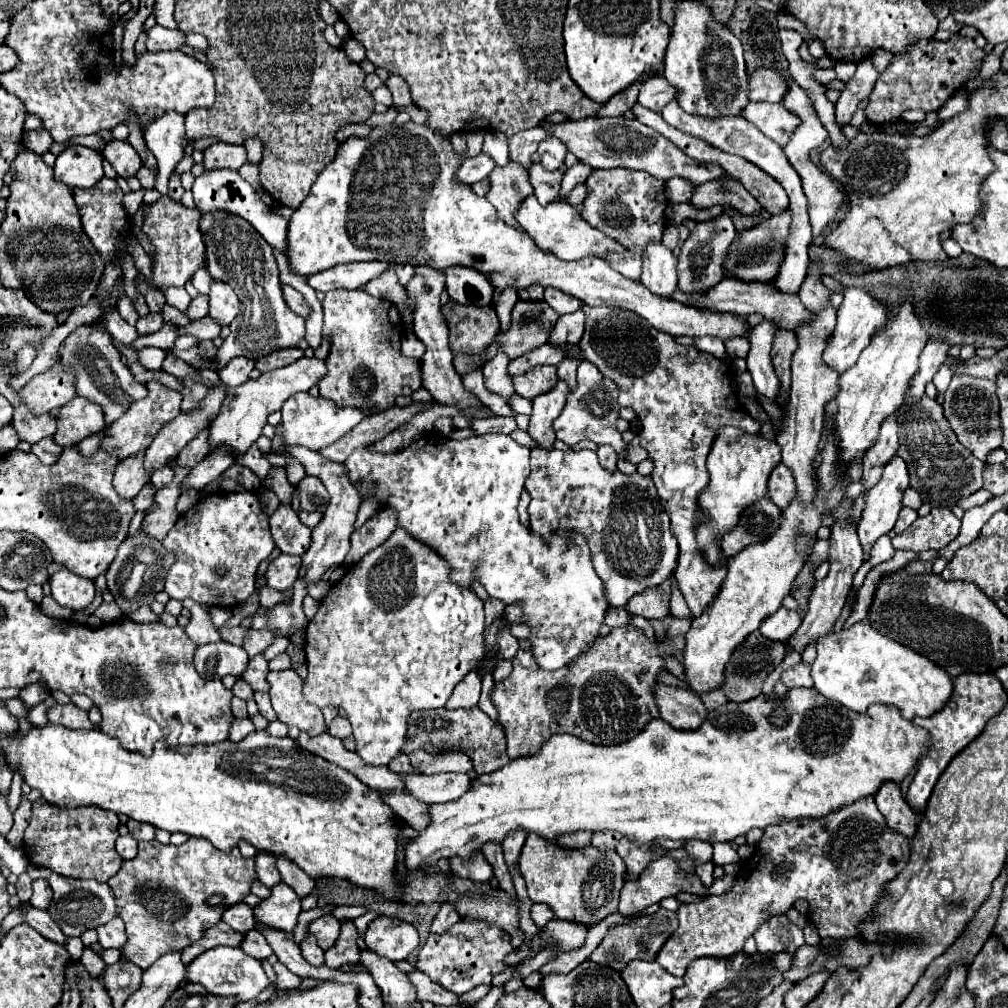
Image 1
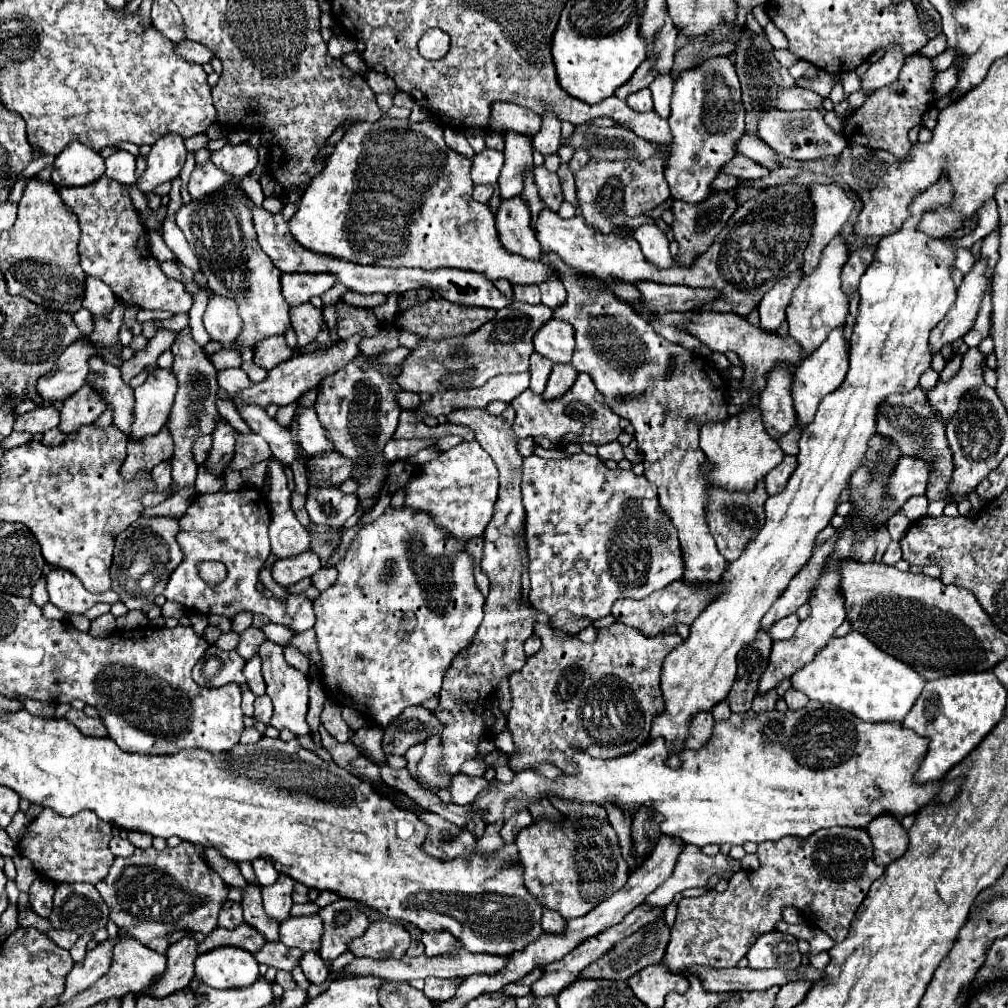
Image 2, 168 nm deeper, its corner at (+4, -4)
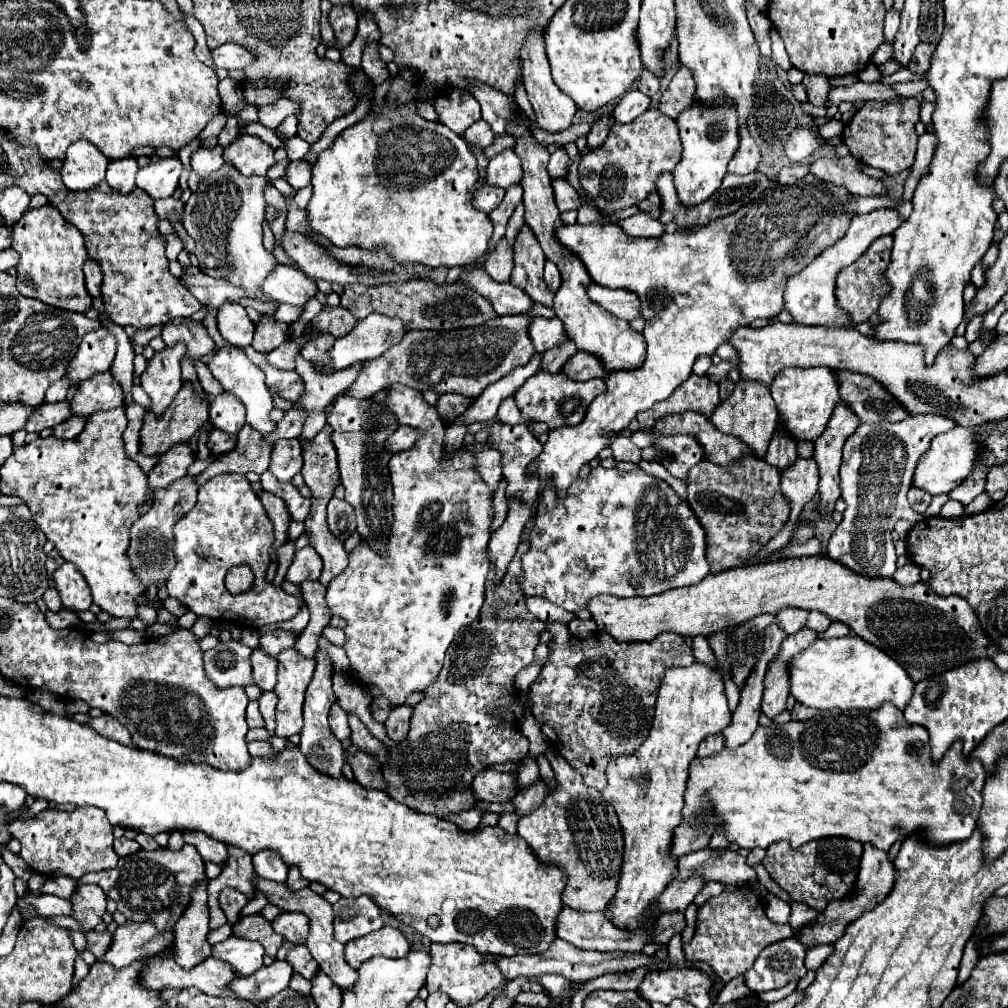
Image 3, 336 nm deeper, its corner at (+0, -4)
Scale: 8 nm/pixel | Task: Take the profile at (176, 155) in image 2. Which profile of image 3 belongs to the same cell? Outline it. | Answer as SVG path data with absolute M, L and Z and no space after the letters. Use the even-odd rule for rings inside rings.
M177 156L157 158L155 162L149 162L147 168L137 172L137 186L145 190L153 200L169 198L179 184L181 170L183 164Z

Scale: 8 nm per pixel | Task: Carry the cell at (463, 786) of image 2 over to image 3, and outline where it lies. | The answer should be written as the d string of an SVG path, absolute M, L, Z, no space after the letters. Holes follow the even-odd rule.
M481 770L471 782L471 792L485 802L507 802L515 796L515 778L507 772Z

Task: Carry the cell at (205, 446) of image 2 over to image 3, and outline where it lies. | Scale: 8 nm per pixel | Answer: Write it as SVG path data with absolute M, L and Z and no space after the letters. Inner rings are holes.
M213 428L209 438L207 438L207 448L211 450L213 456L219 456L219 454L225 454L227 450L235 448L235 436L229 436L229 434L223 434L221 430Z

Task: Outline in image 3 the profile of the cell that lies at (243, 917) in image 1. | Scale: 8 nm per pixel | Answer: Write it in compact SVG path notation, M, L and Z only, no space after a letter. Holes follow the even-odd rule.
M223 888L221 896L219 896L219 902L221 902L221 910L223 910L225 916L227 916L227 922L229 922L229 924L239 922L241 910L243 910L243 906L247 904L247 898L245 898L243 894L239 894L239 890Z

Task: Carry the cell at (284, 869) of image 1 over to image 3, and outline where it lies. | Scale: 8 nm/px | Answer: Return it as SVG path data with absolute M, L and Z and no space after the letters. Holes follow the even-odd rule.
M261 877L255 878L253 884L256 893L257 891L258 893L263 892L267 896L269 903L279 906L283 908L283 910L303 912L303 914L311 920L311 932L309 932L309 938L307 938L307 942L305 942L305 946L309 948L311 956L317 960L319 968L321 968L337 986L341 986L341 988L351 986L351 982L355 982L355 970L345 962L343 944L335 942L335 938L333 938L333 910L331 910L331 904L329 904L323 896L315 894L315 892L309 890L309 888L303 888L303 890L299 890L299 892L293 892L286 888L285 883L277 883L271 880L265 880Z

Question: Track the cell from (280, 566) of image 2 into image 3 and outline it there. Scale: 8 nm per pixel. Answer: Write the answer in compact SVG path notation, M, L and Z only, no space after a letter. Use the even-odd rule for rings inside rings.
M305 546L295 552L295 558L287 570L285 580L293 584L301 584L305 580L317 580L321 574L321 568L323 568L323 562L319 554L311 546Z

